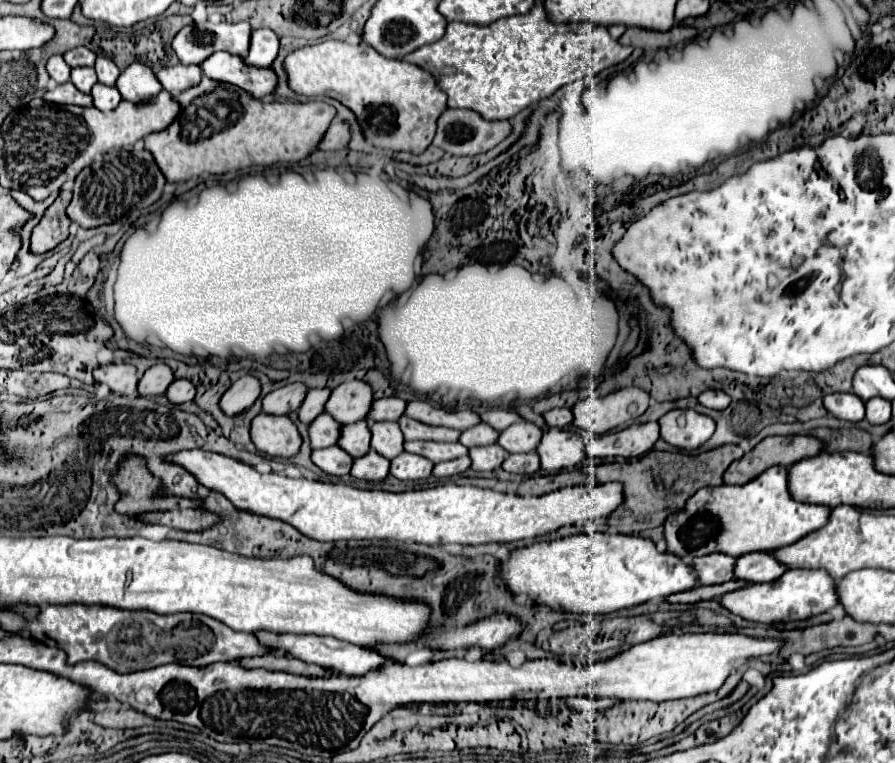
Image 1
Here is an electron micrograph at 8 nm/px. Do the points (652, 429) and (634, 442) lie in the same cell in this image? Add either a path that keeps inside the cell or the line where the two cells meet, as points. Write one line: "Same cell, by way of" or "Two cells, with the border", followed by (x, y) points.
Same cell, by way of (643, 437)

